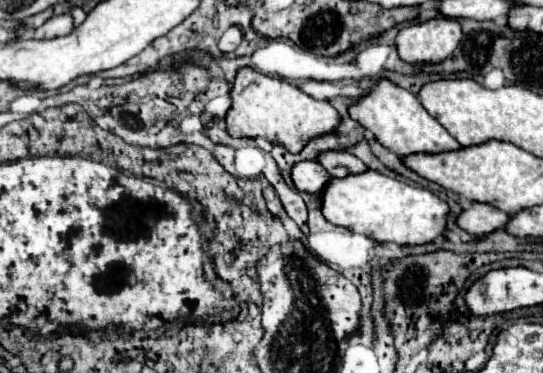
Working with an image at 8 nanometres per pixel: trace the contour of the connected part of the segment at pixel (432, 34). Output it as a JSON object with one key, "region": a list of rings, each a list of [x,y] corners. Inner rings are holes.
{"region":[[[437,17],[399,31],[395,45],[405,63],[441,63],[461,41],[461,25],[455,19]]]}

